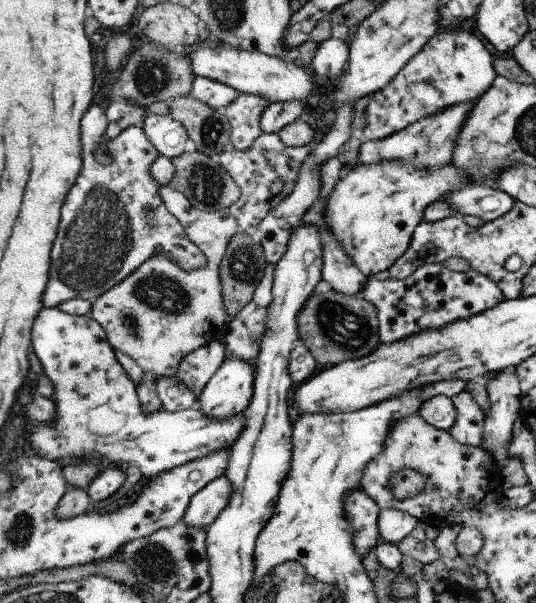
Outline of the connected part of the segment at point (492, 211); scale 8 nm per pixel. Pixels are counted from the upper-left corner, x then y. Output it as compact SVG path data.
M469 184L446 195L442 201L452 205L454 216L474 215L482 221L490 222L513 209L516 200L502 190Z

